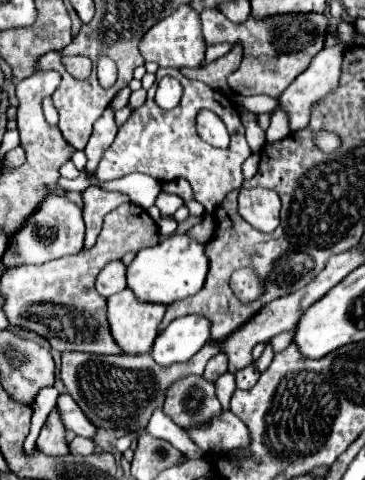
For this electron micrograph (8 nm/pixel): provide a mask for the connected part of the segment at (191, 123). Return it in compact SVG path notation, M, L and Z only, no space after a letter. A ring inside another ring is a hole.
M160 68L156 72L156 84L148 90L146 102L132 112L132 116L120 126L120 132L112 146L104 152L98 168L96 168L96 180L108 182L122 178L132 172L142 172L158 182L170 182L176 178L186 178L192 186L194 200L198 200L208 212L216 210L220 202L226 198L226 194L234 188L240 188L244 182L242 164L250 156L250 146L244 138L244 126L240 122L238 110L228 102L228 98L220 96L220 92L212 90L204 82L190 80L182 76L176 68ZM164 76L174 76L182 88L182 100L172 110L162 110L154 102L154 92L158 88L158 80ZM198 110L212 110L222 118L222 122L228 128L230 134L230 146L226 150L212 148L208 142L204 142L196 132L196 116Z

